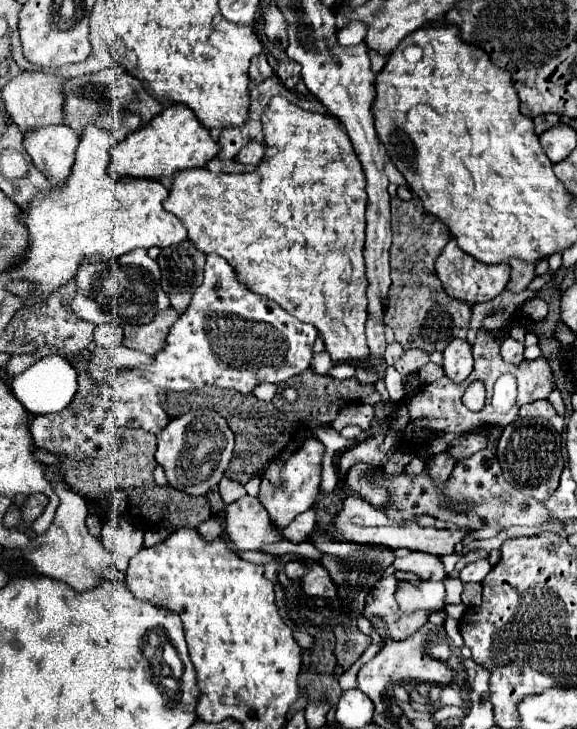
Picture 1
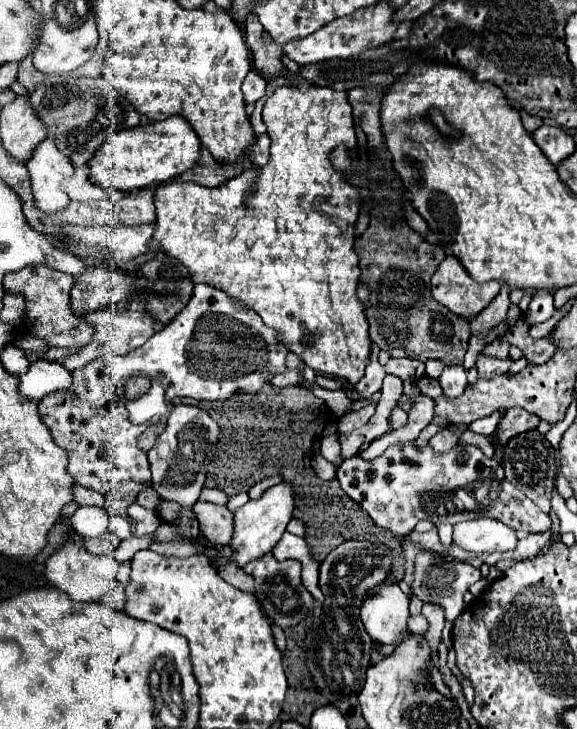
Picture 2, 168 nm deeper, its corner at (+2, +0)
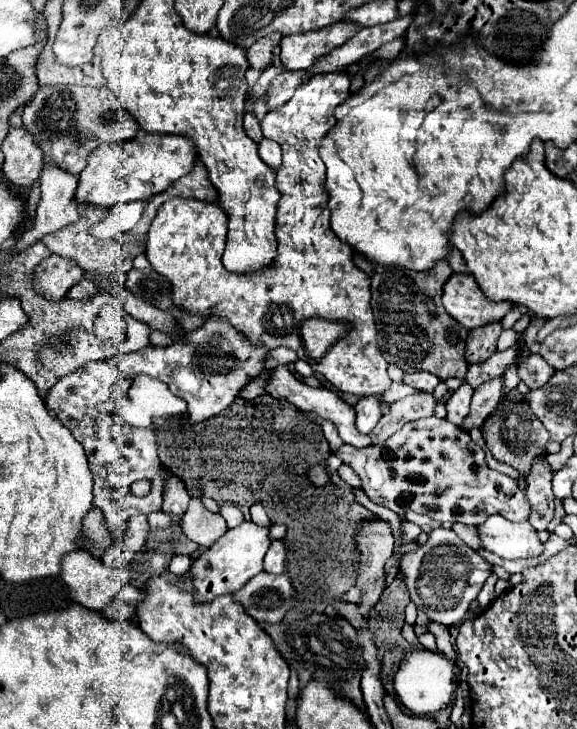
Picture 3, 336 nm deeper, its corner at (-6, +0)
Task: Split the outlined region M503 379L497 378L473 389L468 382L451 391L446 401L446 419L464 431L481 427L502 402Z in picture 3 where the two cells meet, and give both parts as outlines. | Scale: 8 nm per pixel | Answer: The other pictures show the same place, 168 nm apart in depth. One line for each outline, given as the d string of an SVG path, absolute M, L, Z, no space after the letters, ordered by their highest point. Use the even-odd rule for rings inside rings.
M497 378L487 381L487 383L483 383L483 385L474 389L469 414L464 419L462 430L470 431L474 427L483 425L483 421L495 411L499 402L502 402L502 385L503 379Z
M465 382L449 394L446 401L446 419L457 428L463 428L464 419L469 414L473 393L473 387Z

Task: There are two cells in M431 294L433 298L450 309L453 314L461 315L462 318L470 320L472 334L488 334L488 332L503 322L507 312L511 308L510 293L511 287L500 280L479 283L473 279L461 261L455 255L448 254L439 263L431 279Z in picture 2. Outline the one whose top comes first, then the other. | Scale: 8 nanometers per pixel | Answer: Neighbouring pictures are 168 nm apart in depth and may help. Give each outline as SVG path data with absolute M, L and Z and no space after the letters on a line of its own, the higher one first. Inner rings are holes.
M452 254L446 255L445 259L439 263L430 283L431 294L440 305L444 305L453 314L461 315L462 318L468 320L474 320L476 315L480 315L481 311L489 306L489 302L499 294L503 284L500 280L492 280L492 282L487 283L477 282L467 273L461 261Z
M502 284L501 290L496 297L489 302L489 306L476 315L474 320L470 320L472 334L488 334L488 332L503 322L507 317L507 312L511 308L510 293L511 287L508 284Z

